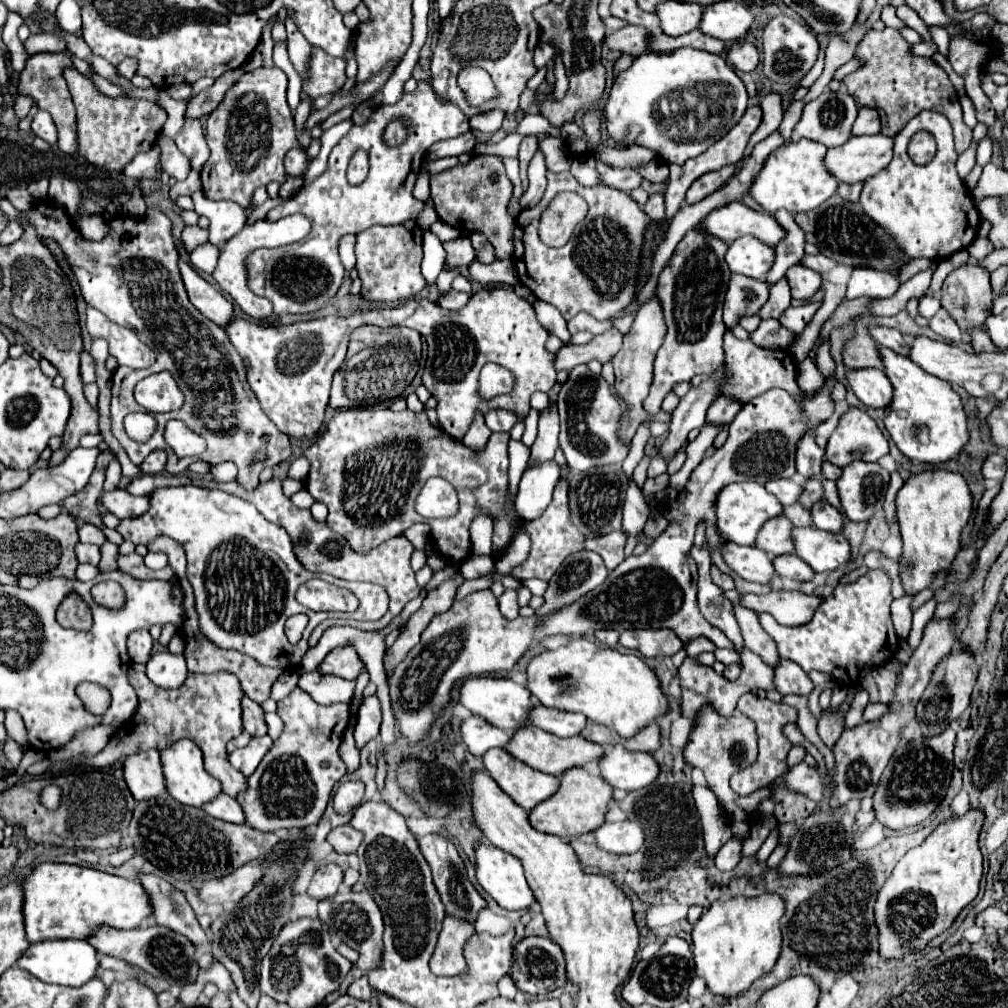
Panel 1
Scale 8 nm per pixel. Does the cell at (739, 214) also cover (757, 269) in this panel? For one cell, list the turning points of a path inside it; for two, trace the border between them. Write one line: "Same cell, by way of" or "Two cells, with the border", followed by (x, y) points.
Two cells, with the border (730, 244), (743, 237), (743, 235), (752, 235), (759, 239), (759, 241), (775, 248)

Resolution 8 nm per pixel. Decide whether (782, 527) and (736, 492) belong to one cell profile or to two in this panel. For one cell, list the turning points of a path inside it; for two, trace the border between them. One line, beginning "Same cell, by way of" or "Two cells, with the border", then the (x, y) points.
Two cells, with the border (755, 546), (756, 538), (758, 537), (758, 532), (763, 528), (763, 525), (766, 525), (767, 521), (774, 520), (775, 517), (780, 517), (784, 514)

